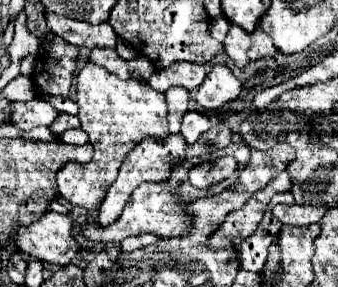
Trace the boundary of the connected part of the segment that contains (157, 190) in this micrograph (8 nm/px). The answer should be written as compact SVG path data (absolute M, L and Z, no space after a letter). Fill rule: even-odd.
M180 161L178 165L172 167L170 171L170 179L160 181L160 183L142 183L134 193L132 199L126 203L122 217L118 217L118 221L114 221L114 225L102 227L98 225L96 219L88 219L82 223L80 231L88 241L94 243L108 243L108 241L122 241L124 237L130 235L138 235L138 233L156 233L160 237L176 237L176 235L184 235L186 229L190 227L186 223L186 215L182 213L182 209L178 207L178 203L172 199L172 191L174 195L182 195L184 199L198 199L198 197L206 197L206 189L196 189L190 185L188 181L188 161Z

